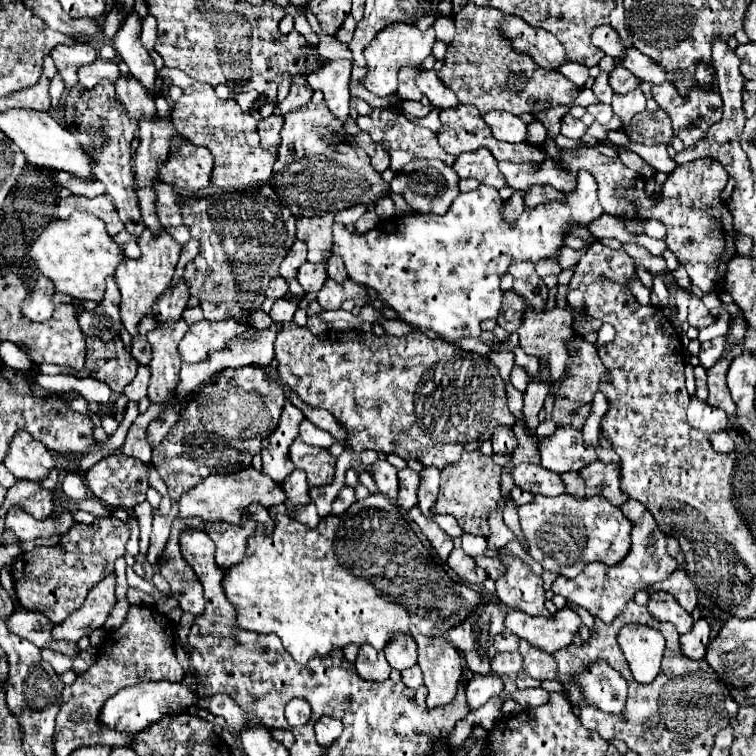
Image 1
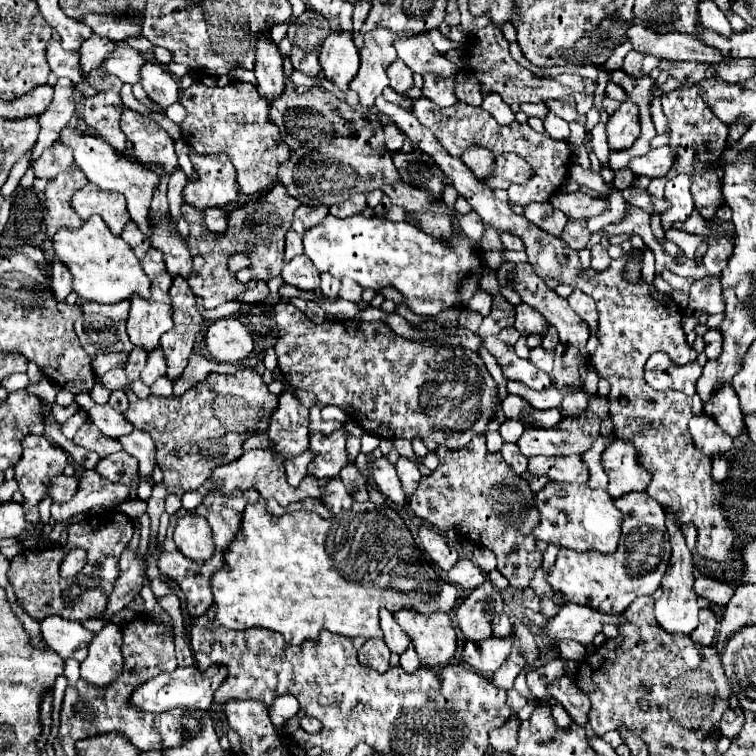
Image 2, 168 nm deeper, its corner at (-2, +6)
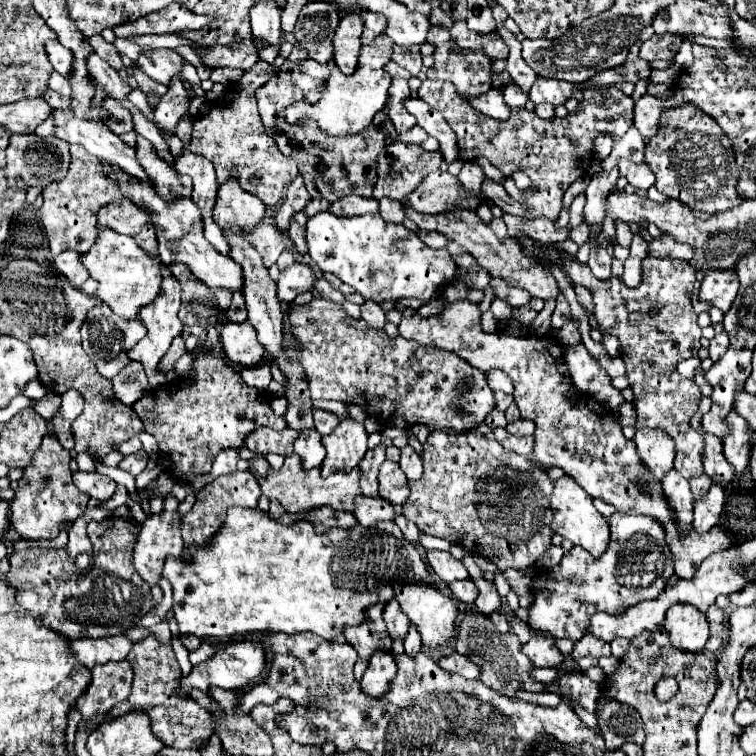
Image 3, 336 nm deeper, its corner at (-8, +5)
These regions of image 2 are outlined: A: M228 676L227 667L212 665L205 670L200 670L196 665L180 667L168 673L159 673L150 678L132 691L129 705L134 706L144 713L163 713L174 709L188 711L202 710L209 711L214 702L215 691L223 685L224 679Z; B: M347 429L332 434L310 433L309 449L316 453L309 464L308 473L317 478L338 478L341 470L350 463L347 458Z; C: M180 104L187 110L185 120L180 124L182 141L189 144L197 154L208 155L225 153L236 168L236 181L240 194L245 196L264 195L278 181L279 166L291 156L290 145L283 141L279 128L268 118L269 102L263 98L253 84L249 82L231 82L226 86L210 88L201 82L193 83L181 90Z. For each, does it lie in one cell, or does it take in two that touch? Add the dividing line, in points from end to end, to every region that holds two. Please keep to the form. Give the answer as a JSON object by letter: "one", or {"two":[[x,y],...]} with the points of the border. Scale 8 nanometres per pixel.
{"A":"one","B":"one","C":"one"}

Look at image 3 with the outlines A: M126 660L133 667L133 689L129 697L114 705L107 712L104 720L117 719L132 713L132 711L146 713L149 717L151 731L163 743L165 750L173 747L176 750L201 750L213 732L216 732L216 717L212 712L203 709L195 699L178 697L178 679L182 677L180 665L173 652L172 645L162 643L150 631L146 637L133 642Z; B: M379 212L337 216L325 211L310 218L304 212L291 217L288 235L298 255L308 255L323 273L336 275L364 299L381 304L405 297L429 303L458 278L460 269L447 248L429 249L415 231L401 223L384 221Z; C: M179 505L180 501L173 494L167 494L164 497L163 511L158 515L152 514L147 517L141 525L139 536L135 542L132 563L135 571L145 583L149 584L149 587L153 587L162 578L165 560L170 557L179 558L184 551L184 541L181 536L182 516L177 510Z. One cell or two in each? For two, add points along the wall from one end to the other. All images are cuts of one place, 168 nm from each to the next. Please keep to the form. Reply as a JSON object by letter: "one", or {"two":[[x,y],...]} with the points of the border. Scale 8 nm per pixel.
{"A":"one","B":{"two":[[308,218],[305,223],[305,240],[308,253]]},"C":"one"}

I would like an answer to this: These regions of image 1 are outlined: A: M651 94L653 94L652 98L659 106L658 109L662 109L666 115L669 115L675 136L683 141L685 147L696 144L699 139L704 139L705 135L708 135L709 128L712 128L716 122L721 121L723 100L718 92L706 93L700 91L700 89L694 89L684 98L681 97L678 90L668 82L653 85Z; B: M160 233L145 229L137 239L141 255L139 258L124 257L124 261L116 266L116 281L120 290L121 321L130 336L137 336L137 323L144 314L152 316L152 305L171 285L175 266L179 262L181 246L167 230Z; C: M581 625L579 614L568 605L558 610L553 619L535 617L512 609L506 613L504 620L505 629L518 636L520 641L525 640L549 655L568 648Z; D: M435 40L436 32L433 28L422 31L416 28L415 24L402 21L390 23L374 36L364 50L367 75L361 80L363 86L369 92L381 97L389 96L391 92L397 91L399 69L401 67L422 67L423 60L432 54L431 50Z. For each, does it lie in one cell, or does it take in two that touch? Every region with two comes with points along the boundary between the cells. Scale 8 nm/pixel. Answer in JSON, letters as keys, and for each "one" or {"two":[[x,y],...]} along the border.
{"A":"one","B":"one","C":"one","D":"one"}

